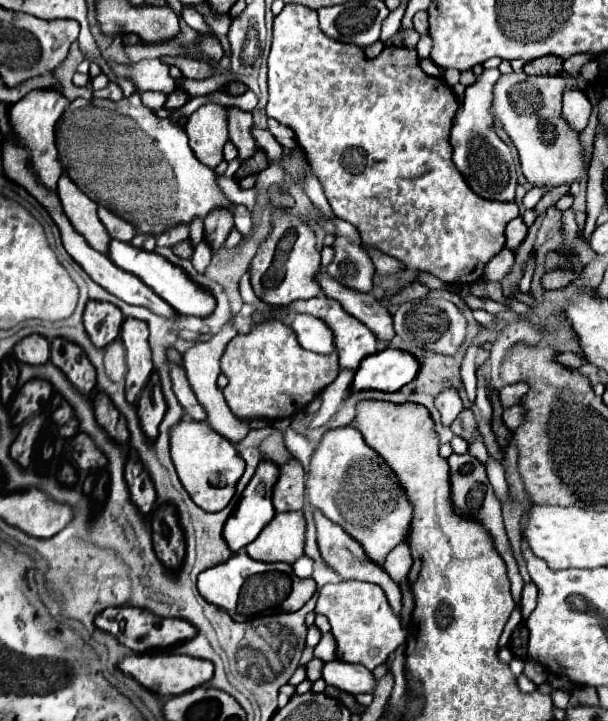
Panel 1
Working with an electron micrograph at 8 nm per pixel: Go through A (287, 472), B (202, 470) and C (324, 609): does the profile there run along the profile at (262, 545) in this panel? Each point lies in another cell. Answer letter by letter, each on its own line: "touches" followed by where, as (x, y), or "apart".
A: touches (288, 511)
B: apart
C: apart

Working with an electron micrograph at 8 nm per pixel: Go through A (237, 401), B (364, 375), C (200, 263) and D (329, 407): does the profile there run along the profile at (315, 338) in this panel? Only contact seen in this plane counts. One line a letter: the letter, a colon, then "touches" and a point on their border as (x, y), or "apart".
A: touches (302, 346)
B: apart
C: apart
D: apart

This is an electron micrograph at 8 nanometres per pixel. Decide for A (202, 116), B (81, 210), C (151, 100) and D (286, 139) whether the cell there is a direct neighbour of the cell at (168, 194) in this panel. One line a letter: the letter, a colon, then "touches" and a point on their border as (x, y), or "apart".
A: touches (193, 151)
B: touches (80, 190)
C: touches (142, 102)
D: apart

